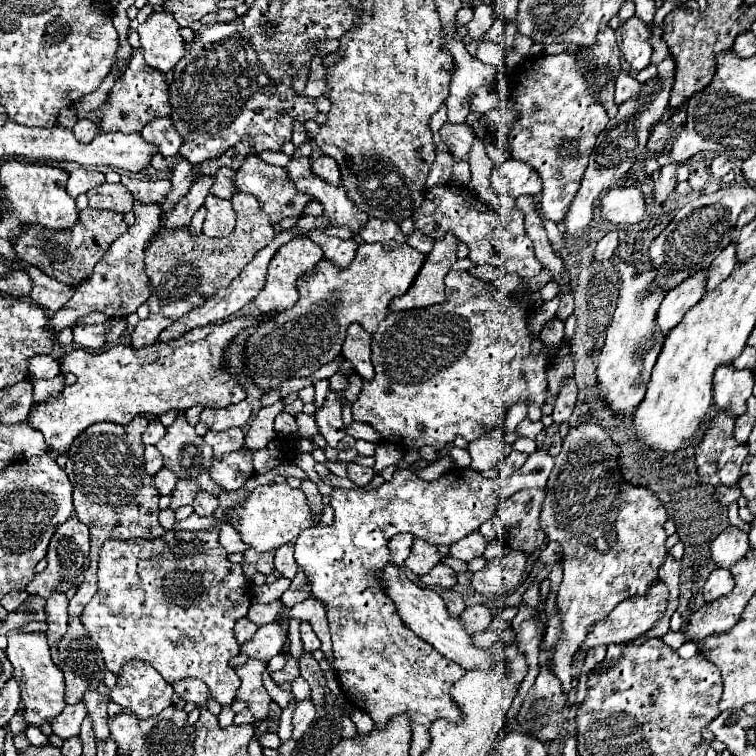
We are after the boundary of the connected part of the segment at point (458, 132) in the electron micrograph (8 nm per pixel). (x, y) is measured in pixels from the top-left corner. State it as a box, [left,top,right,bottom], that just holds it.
[438,123,474,161]

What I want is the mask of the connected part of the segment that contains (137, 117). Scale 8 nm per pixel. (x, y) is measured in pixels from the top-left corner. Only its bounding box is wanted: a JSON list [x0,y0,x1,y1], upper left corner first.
[100,47,170,133]

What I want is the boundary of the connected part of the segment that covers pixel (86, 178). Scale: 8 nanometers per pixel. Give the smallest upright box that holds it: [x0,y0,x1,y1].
[68,169,106,197]

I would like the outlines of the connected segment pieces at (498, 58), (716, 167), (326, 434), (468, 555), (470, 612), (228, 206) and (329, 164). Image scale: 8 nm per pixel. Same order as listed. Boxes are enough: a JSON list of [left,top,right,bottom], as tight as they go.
[[476,41,504,67],[710,155,732,179],[314,391,346,447],[450,531,488,563],[460,605,492,633],[202,195,236,237],[312,155,340,185]]

